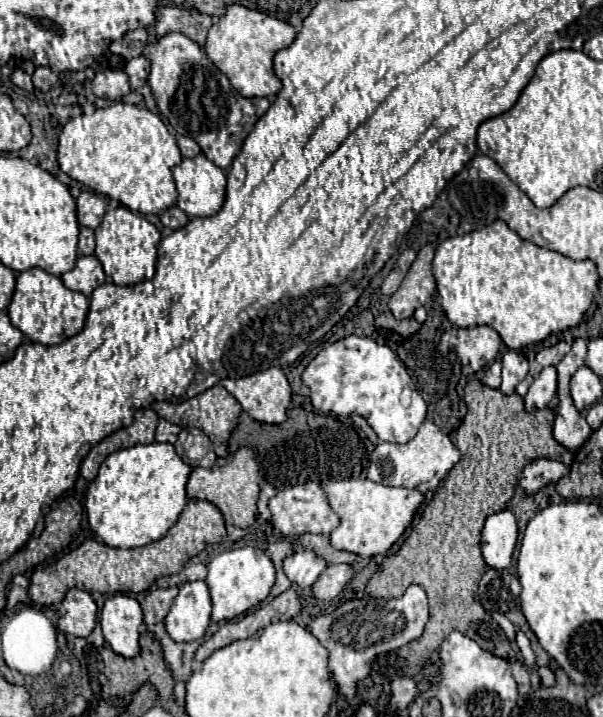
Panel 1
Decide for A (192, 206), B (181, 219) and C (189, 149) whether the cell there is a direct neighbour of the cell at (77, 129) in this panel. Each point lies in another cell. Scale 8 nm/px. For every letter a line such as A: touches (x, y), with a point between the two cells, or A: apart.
A: touches (174, 180)
B: touches (167, 208)
C: touches (178, 146)

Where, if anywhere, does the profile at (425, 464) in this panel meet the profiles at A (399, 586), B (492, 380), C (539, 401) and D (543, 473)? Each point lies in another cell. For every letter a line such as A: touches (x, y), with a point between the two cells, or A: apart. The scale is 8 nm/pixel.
A: touches (454, 465)
B: apart
C: apart
D: apart

